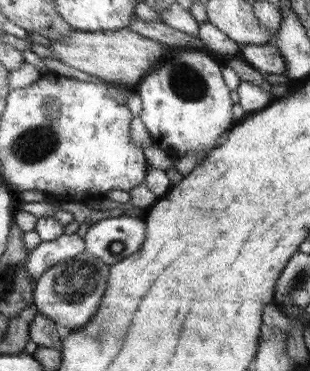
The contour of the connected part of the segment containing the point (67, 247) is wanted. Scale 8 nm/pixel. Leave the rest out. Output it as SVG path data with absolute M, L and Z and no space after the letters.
M78 233L65 234L60 239L41 241L36 249L30 250L26 270L33 281L38 280L59 263L85 253L84 238Z

